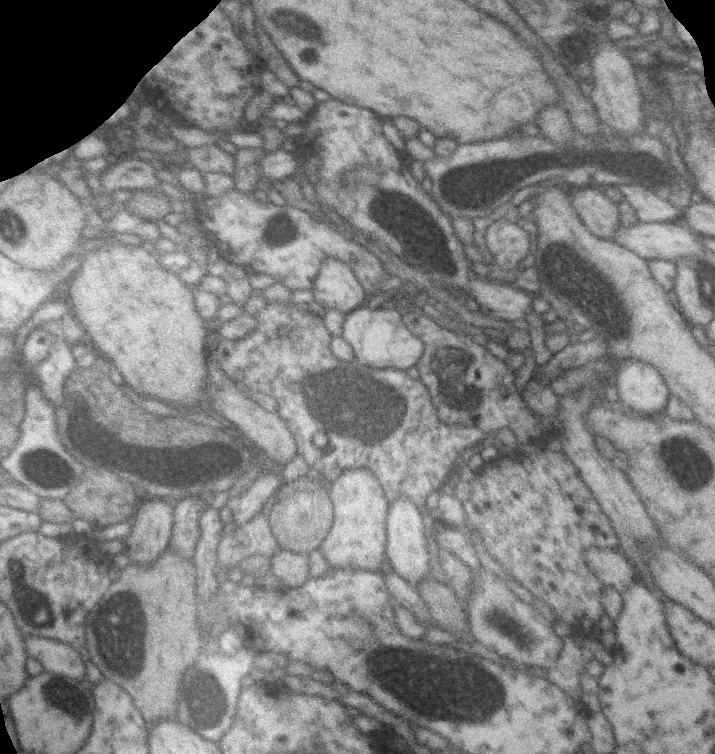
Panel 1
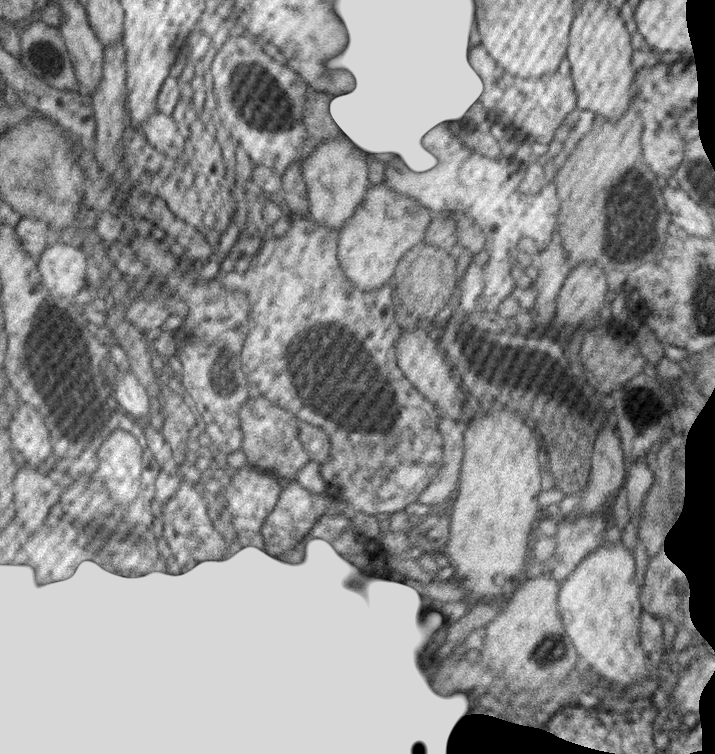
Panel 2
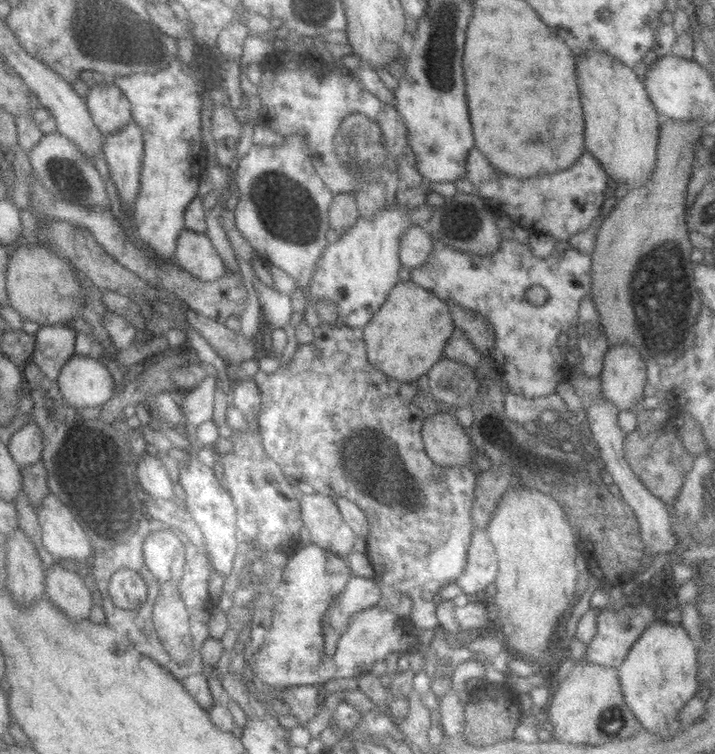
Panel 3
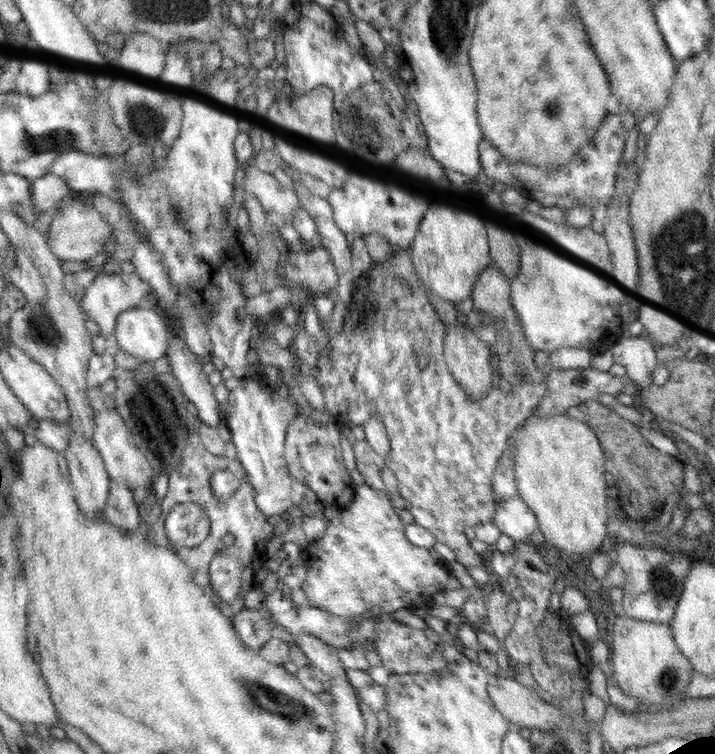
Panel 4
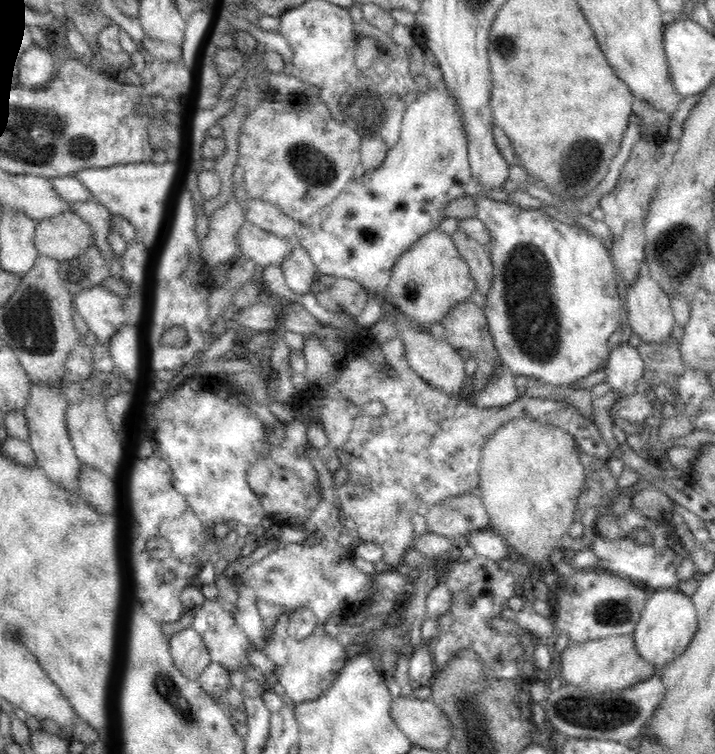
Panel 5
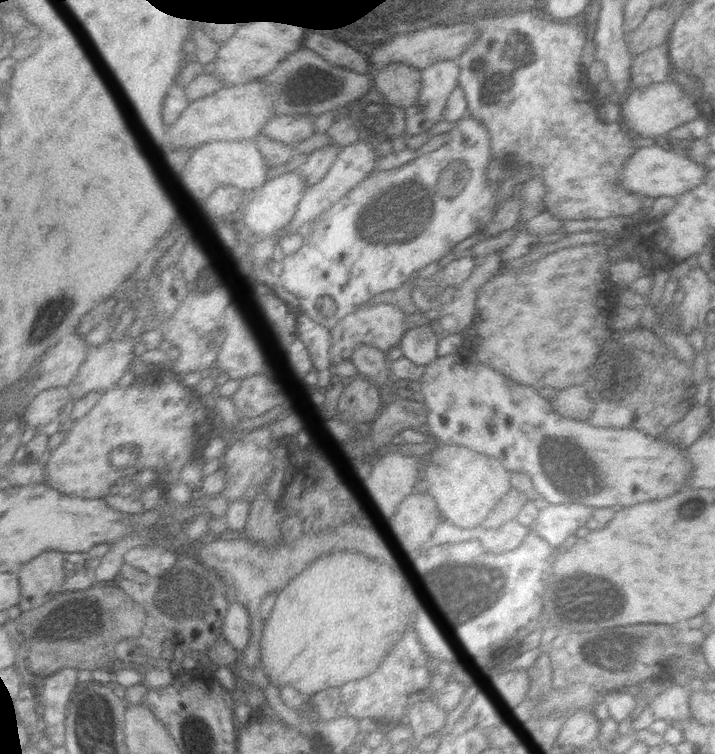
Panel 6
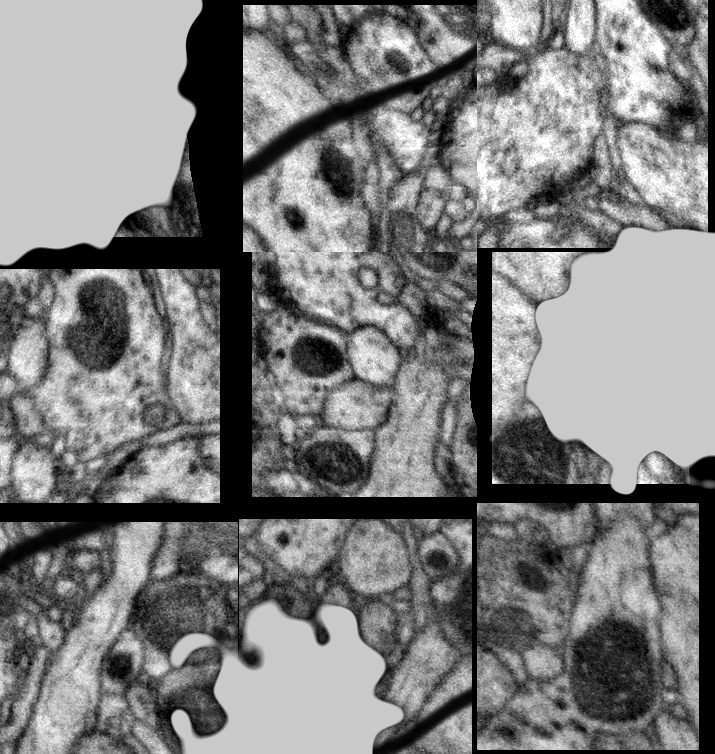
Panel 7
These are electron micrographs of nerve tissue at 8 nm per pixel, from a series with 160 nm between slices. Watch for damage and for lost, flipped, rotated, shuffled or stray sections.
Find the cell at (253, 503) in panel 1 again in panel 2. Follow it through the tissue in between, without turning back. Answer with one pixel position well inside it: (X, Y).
(311, 6)

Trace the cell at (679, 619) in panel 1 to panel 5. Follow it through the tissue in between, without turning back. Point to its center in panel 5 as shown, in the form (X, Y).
(159, 16)

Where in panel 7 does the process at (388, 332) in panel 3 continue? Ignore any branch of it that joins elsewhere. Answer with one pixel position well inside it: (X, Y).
(372, 560)

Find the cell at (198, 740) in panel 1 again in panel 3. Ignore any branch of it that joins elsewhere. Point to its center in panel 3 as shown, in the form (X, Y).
(622, 129)

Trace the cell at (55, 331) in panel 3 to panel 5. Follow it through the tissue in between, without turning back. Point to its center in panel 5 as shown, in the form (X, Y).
(103, 310)

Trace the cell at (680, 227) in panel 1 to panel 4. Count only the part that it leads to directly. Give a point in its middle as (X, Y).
(35, 386)

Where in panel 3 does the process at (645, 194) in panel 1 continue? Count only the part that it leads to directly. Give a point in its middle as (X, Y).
(2, 514)

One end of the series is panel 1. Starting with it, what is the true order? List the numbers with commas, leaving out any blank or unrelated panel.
1, 2, 3, 4, 5, 6, 7

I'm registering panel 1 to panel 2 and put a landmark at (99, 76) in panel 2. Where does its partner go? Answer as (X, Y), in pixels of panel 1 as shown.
(683, 590)

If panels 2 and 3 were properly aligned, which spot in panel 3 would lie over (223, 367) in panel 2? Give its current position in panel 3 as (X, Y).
(260, 457)

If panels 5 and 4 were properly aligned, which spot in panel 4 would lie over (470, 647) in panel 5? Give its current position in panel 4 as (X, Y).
(539, 629)

